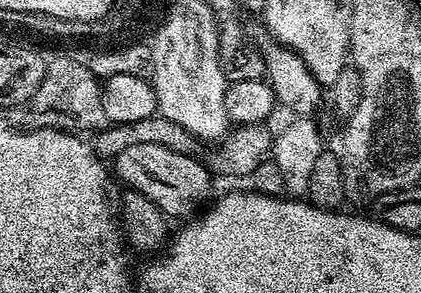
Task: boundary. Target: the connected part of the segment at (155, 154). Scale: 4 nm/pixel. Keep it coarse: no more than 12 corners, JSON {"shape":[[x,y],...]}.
{"shape":[[133,143],[113,173],[168,218],[200,212],[212,174],[189,153]]}

